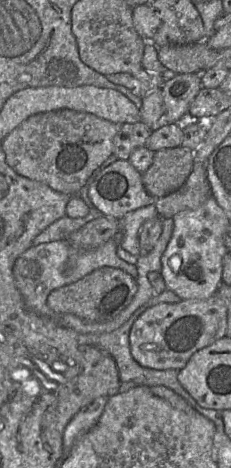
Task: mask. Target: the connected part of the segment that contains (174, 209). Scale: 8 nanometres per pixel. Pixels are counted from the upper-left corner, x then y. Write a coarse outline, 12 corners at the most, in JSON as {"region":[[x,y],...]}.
{"region":[[206,166],[185,183],[155,199],[158,216],[194,210],[212,195]]}

